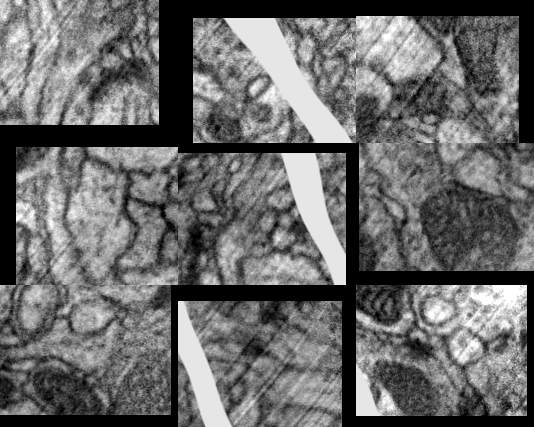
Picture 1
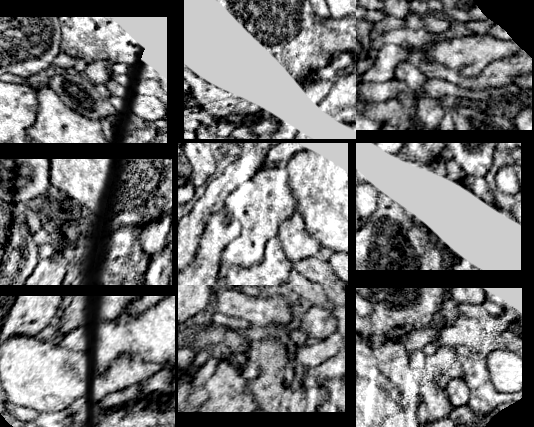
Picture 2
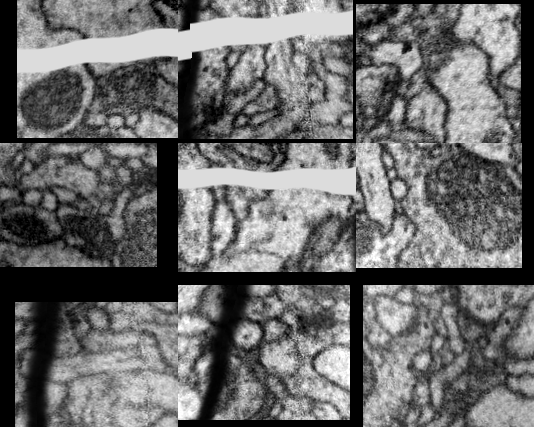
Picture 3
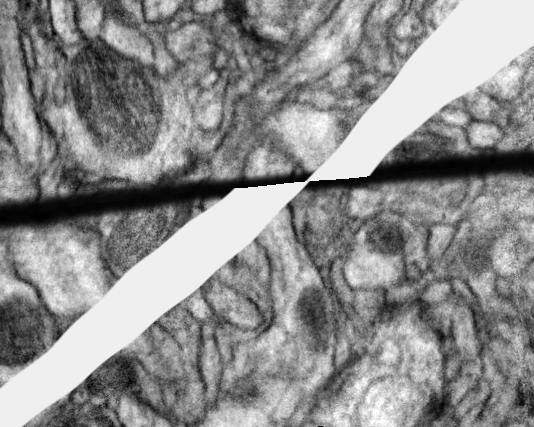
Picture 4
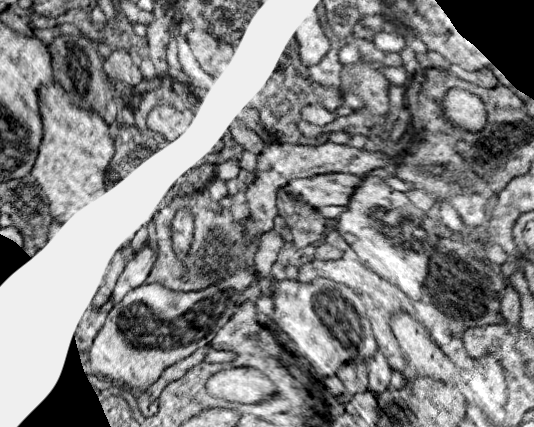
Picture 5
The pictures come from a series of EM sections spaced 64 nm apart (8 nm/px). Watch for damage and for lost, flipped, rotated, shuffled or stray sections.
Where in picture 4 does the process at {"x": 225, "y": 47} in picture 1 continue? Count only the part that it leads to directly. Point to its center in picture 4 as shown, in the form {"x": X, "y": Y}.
{"x": 440, "y": 317}

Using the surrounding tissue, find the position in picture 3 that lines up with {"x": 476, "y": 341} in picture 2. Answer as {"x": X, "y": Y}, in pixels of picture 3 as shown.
{"x": 296, "y": 363}

